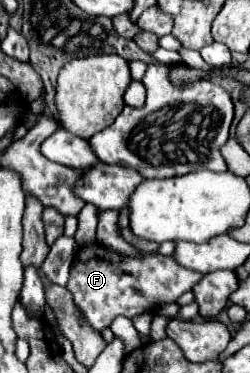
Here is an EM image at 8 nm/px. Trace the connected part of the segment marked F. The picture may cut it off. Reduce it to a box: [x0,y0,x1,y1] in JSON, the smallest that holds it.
[65,244,201,332]

